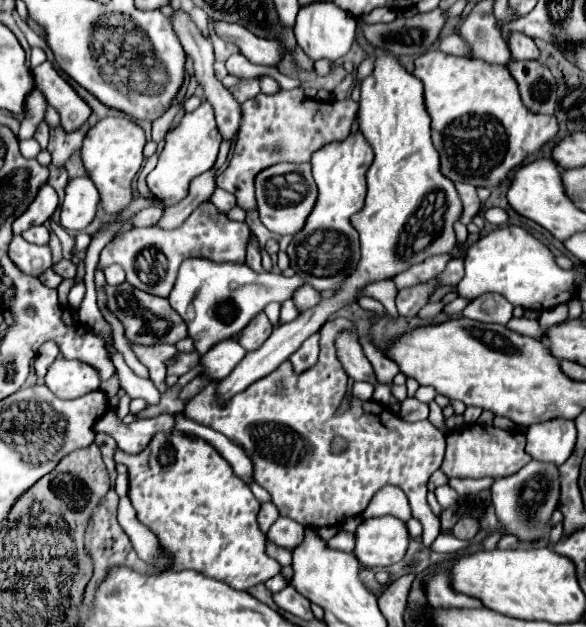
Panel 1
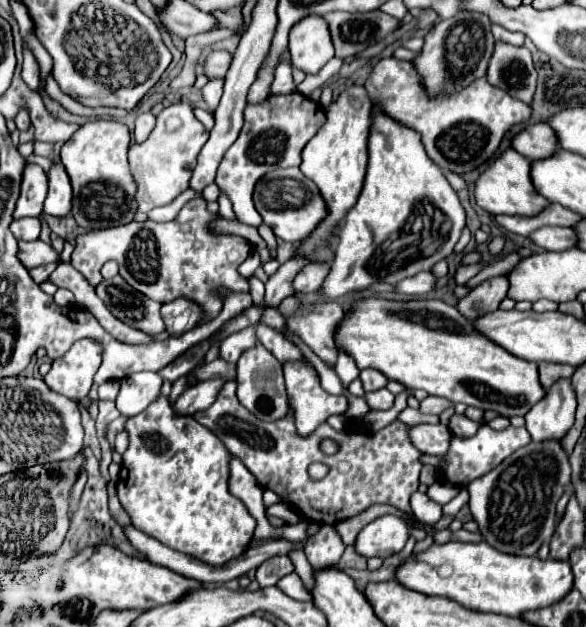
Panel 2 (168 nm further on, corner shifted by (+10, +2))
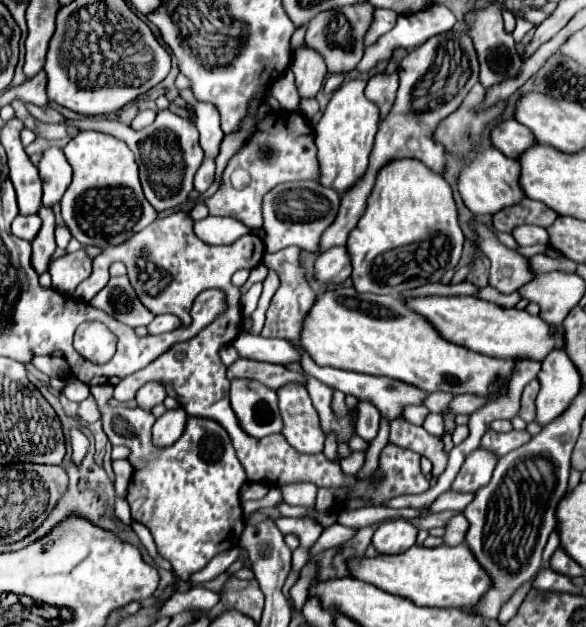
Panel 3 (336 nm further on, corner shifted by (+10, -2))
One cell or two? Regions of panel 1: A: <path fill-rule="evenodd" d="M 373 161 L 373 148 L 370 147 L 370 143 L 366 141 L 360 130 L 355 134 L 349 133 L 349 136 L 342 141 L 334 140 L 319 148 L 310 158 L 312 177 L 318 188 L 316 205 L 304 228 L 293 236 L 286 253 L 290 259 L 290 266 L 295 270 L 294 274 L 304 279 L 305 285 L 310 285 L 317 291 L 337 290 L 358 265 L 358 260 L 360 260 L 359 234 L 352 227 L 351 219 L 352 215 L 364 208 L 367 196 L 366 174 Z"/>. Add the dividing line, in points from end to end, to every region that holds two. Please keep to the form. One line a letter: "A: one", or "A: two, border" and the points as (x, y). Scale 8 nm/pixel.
A: one

